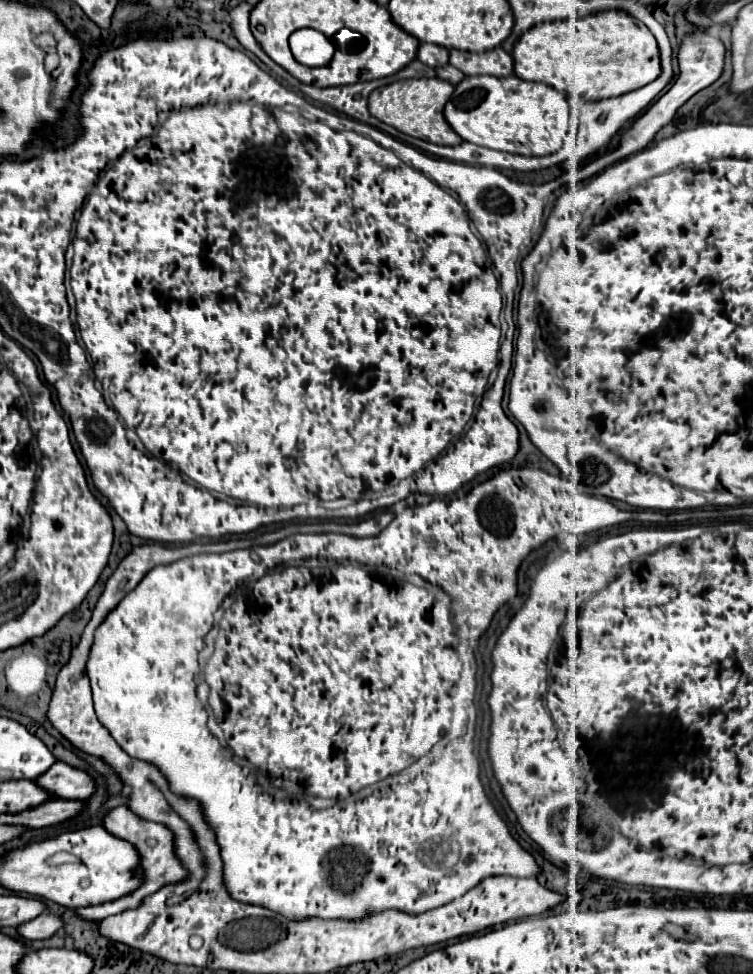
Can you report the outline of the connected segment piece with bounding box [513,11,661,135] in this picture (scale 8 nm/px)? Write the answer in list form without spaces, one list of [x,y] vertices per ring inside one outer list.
[[[603,11],[581,19],[543,23],[521,35],[513,49],[515,75],[545,83],[565,93],[571,103],[569,133],[575,133],[575,115],[581,101],[619,97],[651,83],[659,73],[659,49],[651,31],[625,11]]]

